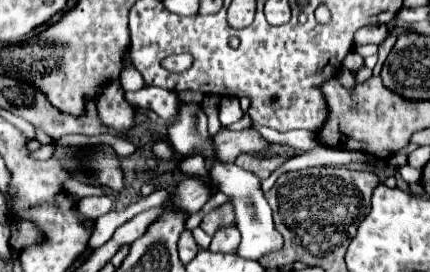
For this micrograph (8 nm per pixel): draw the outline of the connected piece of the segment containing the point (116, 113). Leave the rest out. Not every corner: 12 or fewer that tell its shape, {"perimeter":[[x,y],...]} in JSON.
{"perimeter":[[119,82],[97,100],[103,124],[129,130],[135,108]]}

